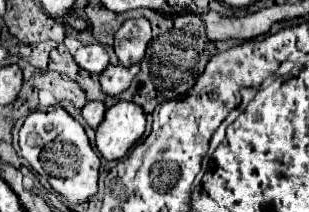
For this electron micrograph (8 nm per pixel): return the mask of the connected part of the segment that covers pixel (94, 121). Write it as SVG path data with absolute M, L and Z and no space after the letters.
M98 100L96 102L86 102L86 106L82 108L82 116L84 116L84 120L86 120L86 124L90 126L90 128L98 128L100 126L100 122L104 120L104 112L106 112L106 106L104 104L100 104Z

